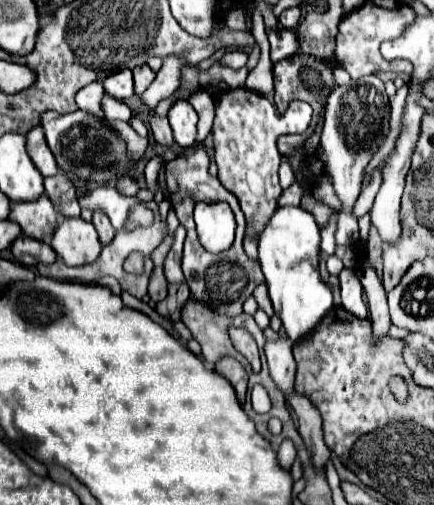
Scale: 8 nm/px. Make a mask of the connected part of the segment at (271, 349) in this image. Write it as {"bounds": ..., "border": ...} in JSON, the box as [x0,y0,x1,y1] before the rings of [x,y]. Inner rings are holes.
{"bounds":[265,335,295,397],"border":[[[279,335],[277,341],[265,345],[269,375],[279,391],[285,393],[285,397],[293,391],[295,381],[295,359],[291,353],[291,343],[285,335]]]}

